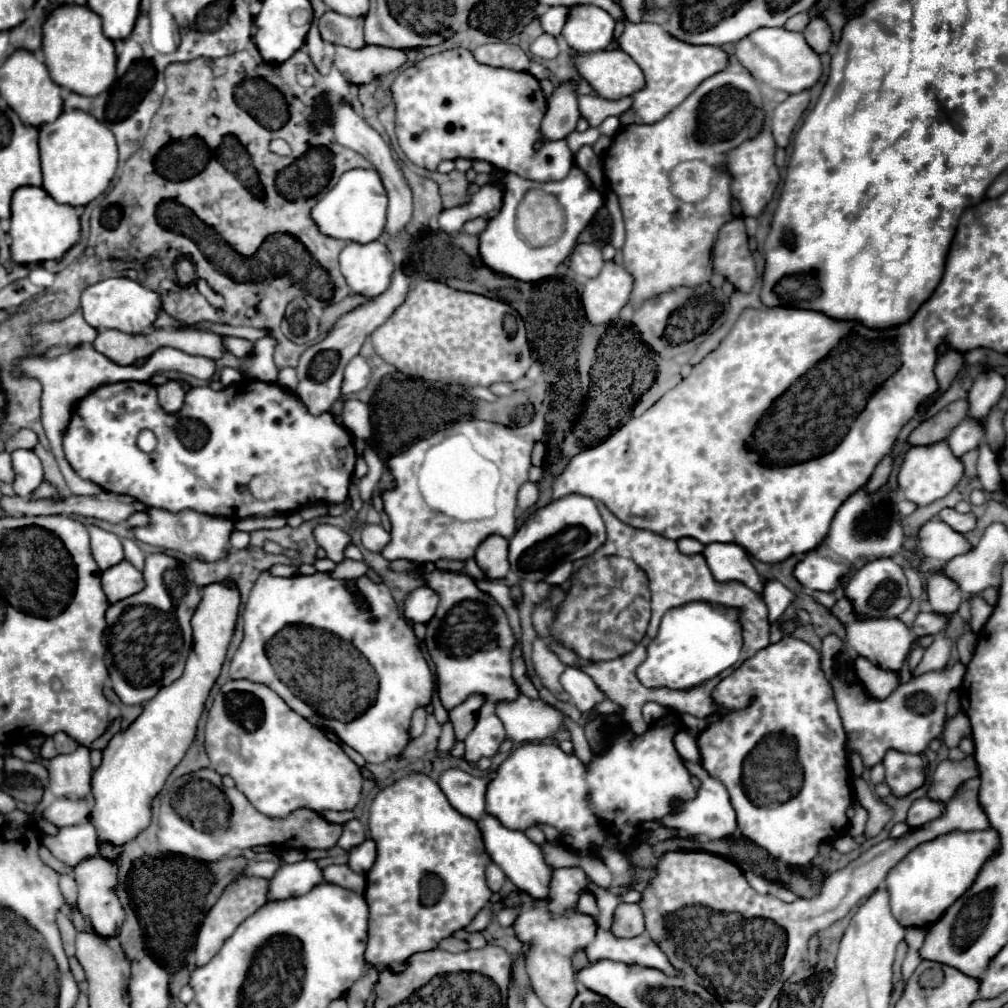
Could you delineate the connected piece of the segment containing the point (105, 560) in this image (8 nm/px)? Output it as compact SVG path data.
M93 525L89 527L89 535L91 535L93 557L103 571L117 565L119 561L123 561L123 547L121 547L121 539L117 535L103 531L101 527L93 527Z

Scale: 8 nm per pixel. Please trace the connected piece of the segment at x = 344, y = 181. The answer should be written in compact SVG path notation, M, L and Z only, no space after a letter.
M351 169L341 175L339 183L325 193L321 201L311 209L311 221L325 237L335 237L343 241L371 243L379 239L385 229L385 209L387 193L375 169Z

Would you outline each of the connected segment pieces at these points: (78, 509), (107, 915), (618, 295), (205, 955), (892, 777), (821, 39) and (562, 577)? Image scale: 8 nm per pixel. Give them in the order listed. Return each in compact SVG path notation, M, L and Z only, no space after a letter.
M101 491L95 497L67 497L63 501L23 501L21 497L3 497L1 499L1 507L7 515L57 515L57 513L75 513L75 515L83 515L83 517L95 517L95 519L103 519L109 523L123 523L127 521L127 517L131 517L131 513L147 513L149 507L145 507L141 501L129 497L129 495L119 495L119 493L111 493L111 491Z
M93 855L83 859L75 867L75 881L79 887L77 907L85 919L89 919L95 933L101 937L117 937L121 923L125 921L125 909L117 897L117 885L119 885L119 857L117 859L105 859L101 855Z
M607 261L603 271L585 283L581 303L591 325L603 325L617 319L623 305L629 301L629 293L633 287L633 277L623 269L623 265L615 265Z
M241 875L223 891L223 897L219 897L219 901L211 907L211 913L207 913L199 929L199 937L195 945L195 965L197 967L207 965L207 961L211 961L211 957L221 949L227 937L231 937L231 933L237 929L237 925L267 903L267 889L269 889L269 879Z
M889 749L883 757L885 765L885 783L895 795L907 795L913 789L921 787L925 781L927 761L923 755L909 755Z
M813 17L807 25L807 29L803 31L803 35L815 53L825 53L831 45L831 29L829 29L827 21L823 21L821 17Z
M563 563L563 565L559 565L557 569L553 569L549 575L547 575L547 583L549 585L563 585L565 581L569 581L571 579L571 575L573 575L573 565L571 563Z

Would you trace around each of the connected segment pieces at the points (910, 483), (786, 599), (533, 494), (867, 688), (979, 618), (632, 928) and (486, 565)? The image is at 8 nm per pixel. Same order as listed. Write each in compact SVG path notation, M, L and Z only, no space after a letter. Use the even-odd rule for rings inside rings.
M939 441L939 443L927 445L927 447L911 447L905 453L899 473L897 473L897 485L899 485L901 493L905 495L905 499L913 501L917 507L925 507L937 499L945 497L957 485L961 475L963 475L961 461L951 453L951 449L945 441Z
M769 579L763 583L763 599L769 609L769 621L779 621L781 613L787 609L787 605L795 599L795 595L779 581Z
M525 483L521 489L519 489L519 495L517 495L517 515L525 513L531 505L535 505L539 497L539 489L535 483Z
M857 657L853 661L853 671L857 681L863 685L863 691L867 697L875 699L885 699L897 685L899 685L899 675L893 671L883 671L869 663L863 657Z
M977 595L971 599L971 613L973 613L973 619L971 619L971 627L975 633L979 633L979 629L987 623L989 615L991 615L993 607L987 605L983 599L979 599Z
M619 903L613 913L611 931L617 937L635 937L645 931L643 913L637 903Z
M499 535L487 537L477 553L475 553L477 565L485 571L487 579L503 579L509 571L509 561L507 561L507 539Z

